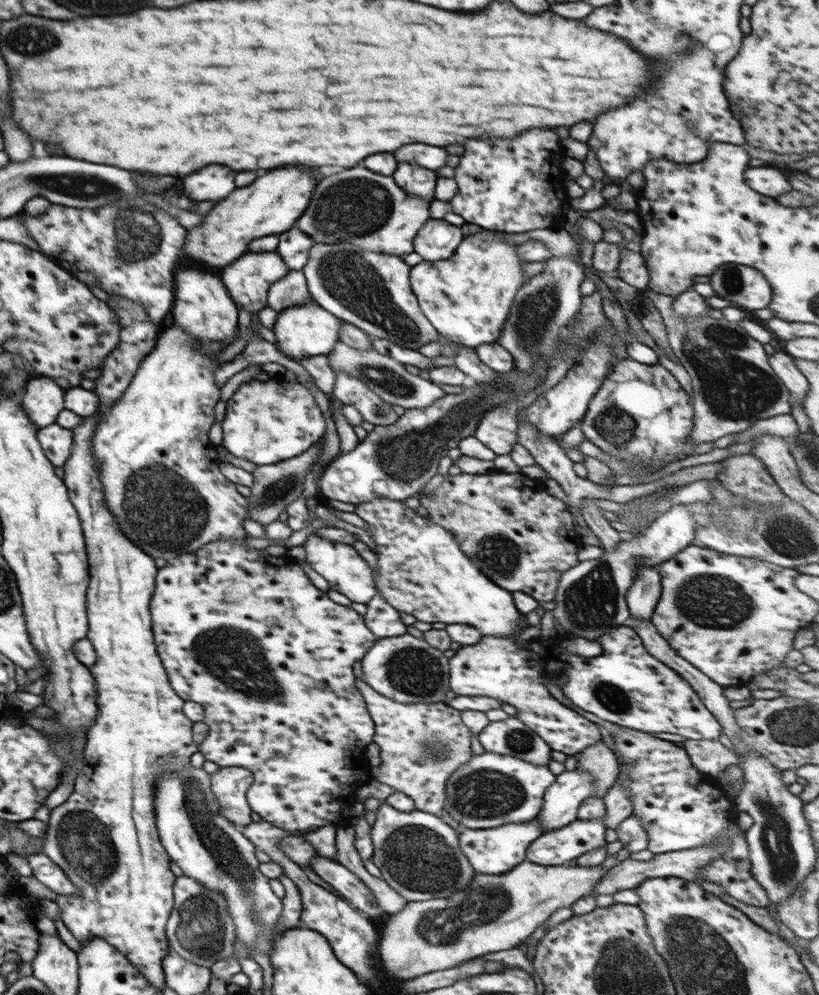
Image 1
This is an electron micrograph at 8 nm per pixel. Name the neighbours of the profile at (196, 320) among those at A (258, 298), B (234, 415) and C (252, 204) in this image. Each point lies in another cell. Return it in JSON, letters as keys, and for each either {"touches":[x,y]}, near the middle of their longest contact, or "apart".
{"A":{"touches":[227,292]},"B":"apart","C":{"touches":[191,265]}}

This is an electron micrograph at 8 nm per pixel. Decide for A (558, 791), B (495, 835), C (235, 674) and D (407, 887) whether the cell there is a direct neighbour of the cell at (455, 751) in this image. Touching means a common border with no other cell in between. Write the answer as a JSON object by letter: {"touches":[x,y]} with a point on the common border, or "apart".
{"A":"apart","B":"apart","C":{"touches":[366,707]},"D":{"touches":[426,811]}}

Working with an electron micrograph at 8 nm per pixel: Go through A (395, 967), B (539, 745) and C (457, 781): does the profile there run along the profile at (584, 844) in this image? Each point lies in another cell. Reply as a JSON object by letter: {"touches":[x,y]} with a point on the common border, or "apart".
{"A":{"touches":[542,864]},"B":"apart","C":"apart"}

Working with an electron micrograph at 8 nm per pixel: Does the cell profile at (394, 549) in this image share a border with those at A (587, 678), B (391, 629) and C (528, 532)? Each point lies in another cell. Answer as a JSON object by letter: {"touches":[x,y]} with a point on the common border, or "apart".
{"A":{"touches":[508,633]},"B":{"touches":[387,601]},"C":{"touches":[467,555]}}

